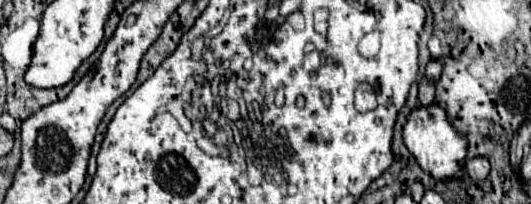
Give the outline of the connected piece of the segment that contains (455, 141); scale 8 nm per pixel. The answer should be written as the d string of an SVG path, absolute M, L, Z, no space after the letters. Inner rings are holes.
M430 59L426 65L426 75L420 83L420 103L426 107L418 107L412 109L410 115L406 117L406 123L402 127L402 141L408 147L408 151L416 157L418 165L432 175L438 181L448 181L448 179L456 179L456 177L464 177L464 163L466 163L466 155L468 155L468 139L464 137L464 133L458 133L452 123L448 121L446 111L438 105L432 103L434 101L434 85L438 81L442 73L442 61L440 59Z

